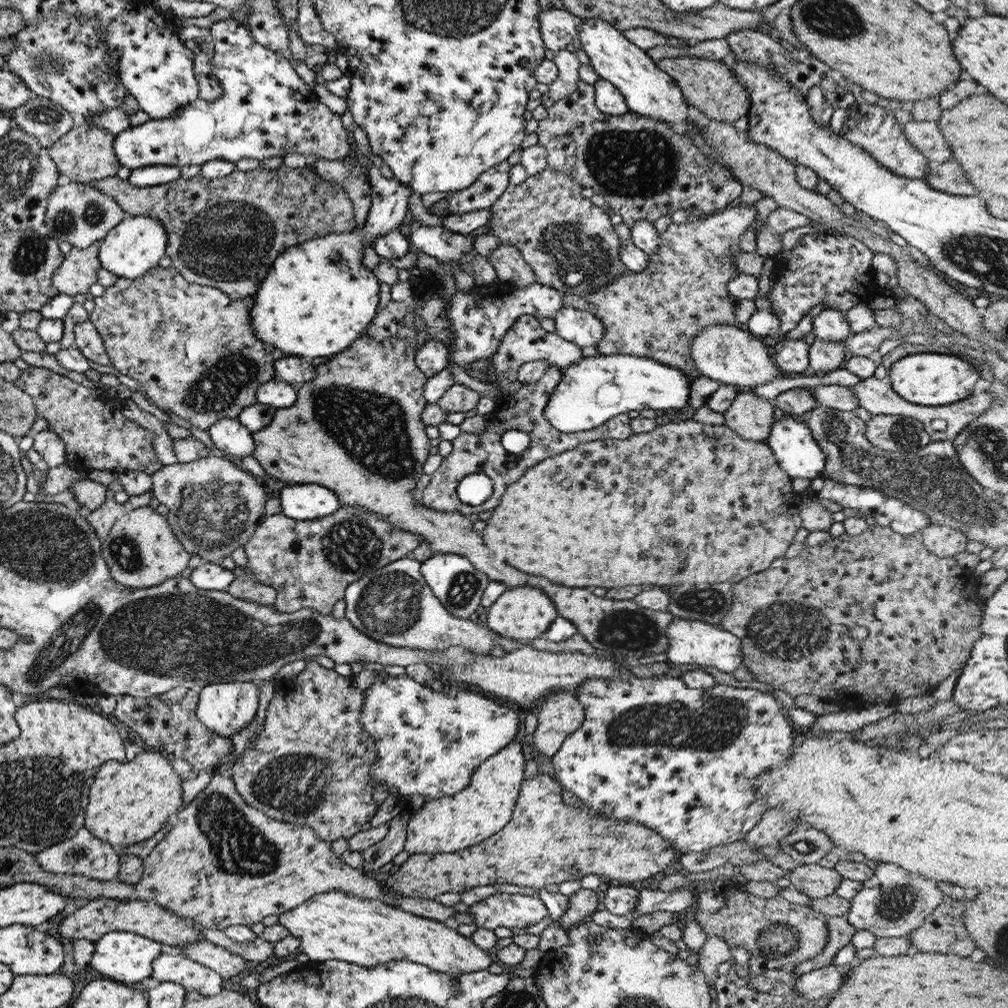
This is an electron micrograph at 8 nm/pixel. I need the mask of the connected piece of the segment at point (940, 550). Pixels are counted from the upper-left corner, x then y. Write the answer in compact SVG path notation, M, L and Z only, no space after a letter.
M927 525L918 534L923 546L938 557L953 557L965 550L968 538L959 530L945 525Z

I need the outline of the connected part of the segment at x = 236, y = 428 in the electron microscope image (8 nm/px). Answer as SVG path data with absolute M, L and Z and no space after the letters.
M222 418L213 422L206 432L215 448L237 464L243 456L252 455L254 451L253 434L237 419Z

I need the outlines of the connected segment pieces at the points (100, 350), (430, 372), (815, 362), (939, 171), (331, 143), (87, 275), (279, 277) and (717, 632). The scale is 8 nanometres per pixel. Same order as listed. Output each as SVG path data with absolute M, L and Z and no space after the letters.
M85 320L75 324L73 329L74 348L86 358L95 364L109 366L110 360L106 355L103 339L99 336L97 330L91 322Z
M427 339L419 348L413 347L414 363L427 379L447 368L449 353L446 344L441 339Z
M814 339L808 345L808 372L822 374L841 367L846 341L829 342Z
M941 162L939 164L930 164L925 172L924 181L933 187L933 190L941 193L956 196L976 196L980 195L961 174L961 168L955 162Z
M238 17L217 20L209 28L213 39L212 74L224 90L219 98L209 102L197 99L176 110L167 118L149 119L140 126L128 127L114 136L112 150L119 165L130 171L145 166L201 166L206 161L255 159L287 156L287 154L314 155L324 160L343 160L349 153L349 144L339 116L331 113L317 101L309 88L293 70L292 64L278 52L257 44L246 24Z
M96 241L87 248L71 247L64 255L63 262L51 275L51 284L58 294L72 297L85 294L89 286L95 284L100 270L97 261L98 244L99 241Z
M367 165L370 208L360 229L343 233L331 233L325 236L303 242L303 248L297 244L287 248L279 254L271 266L271 270L261 280L257 292L253 296L255 304L249 309L250 327L254 338L269 344L273 348L284 352L287 356L302 357L305 360L312 358L332 357L334 354L348 348L361 334L368 322L372 320L379 306L379 282L369 268L361 266L363 247L373 244L374 240L390 230L402 230L408 218L408 198L413 193L409 186L401 184L395 178L381 176L380 169Z
M672 618L665 629L667 661L673 664L699 664L713 666L719 672L732 674L742 664L739 640L722 628L713 627L701 621Z

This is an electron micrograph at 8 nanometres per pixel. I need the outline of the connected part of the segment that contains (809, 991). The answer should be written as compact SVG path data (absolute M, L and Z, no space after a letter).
M855 960L844 964L841 967L829 964L827 966L812 970L811 972L799 975L794 982L794 990L805 996L810 1001L821 998L826 994L833 994L837 986L841 986L841 978L847 974Z

